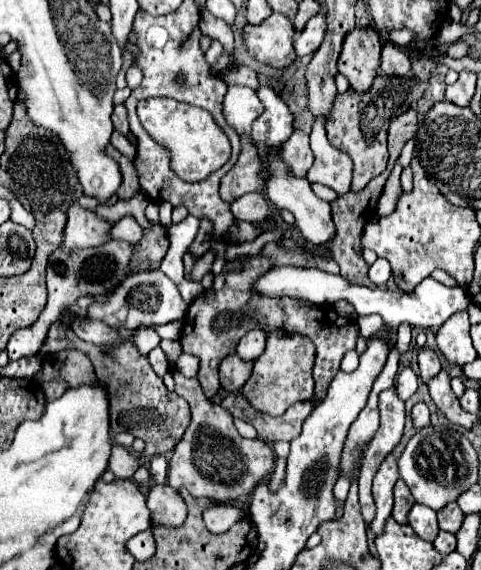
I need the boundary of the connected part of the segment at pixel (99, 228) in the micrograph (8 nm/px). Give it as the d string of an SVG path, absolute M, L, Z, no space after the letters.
M71 205L67 211L67 225L63 229L63 249L83 249L103 245L109 239L111 223L99 219L93 211L85 211L81 205Z

